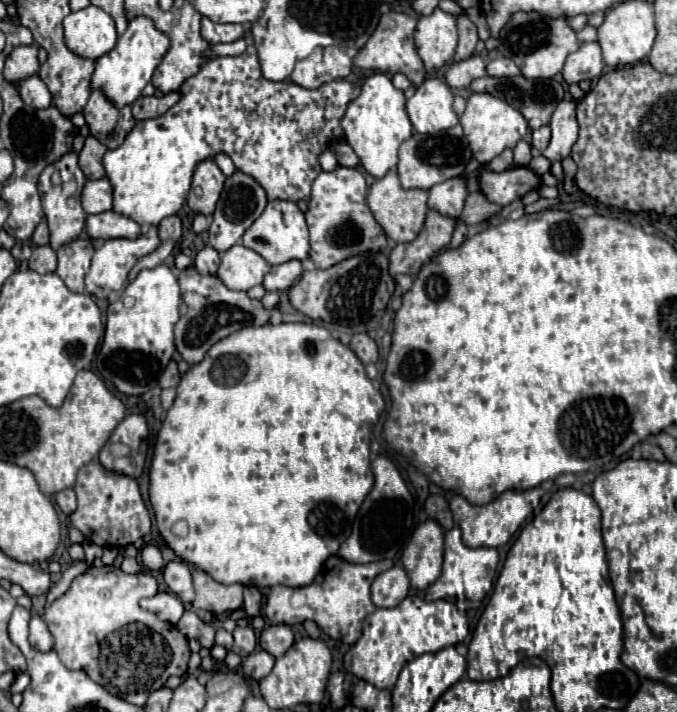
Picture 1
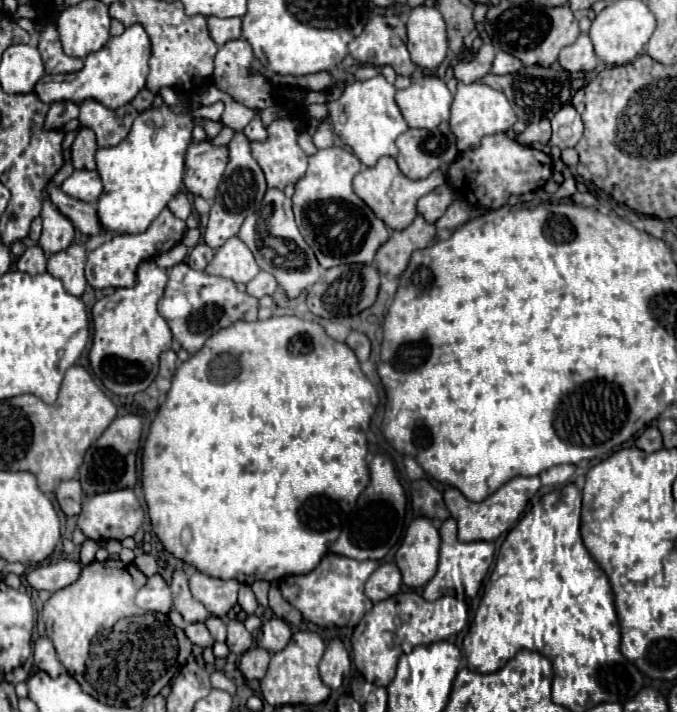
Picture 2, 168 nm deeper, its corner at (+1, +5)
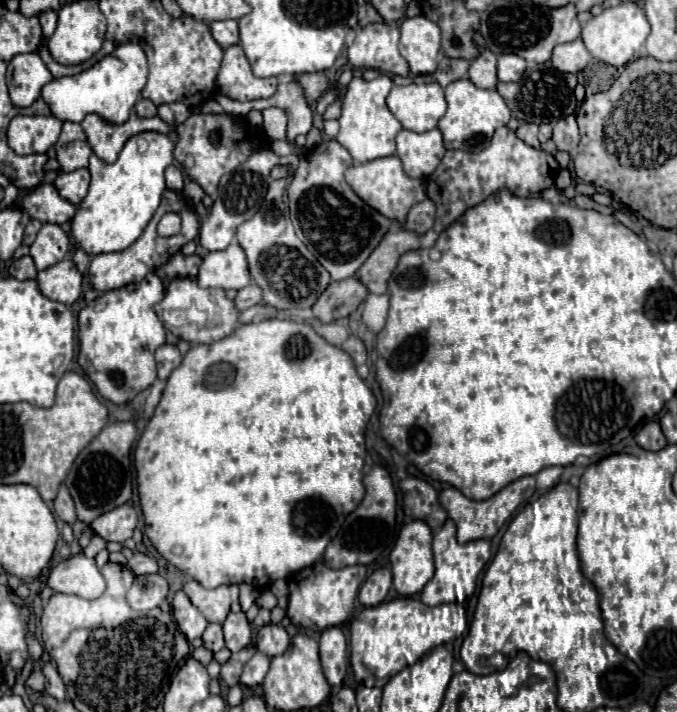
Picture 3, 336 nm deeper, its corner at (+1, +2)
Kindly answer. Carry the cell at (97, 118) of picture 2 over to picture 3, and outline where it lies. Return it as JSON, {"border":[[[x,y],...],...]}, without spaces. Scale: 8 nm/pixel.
{"border":[[[130,113],[128,121],[122,125],[106,123],[98,115],[86,115],[82,121],[82,129],[88,137],[88,145],[92,147],[94,155],[98,155],[104,163],[114,163],[124,143],[142,131],[156,131],[156,133],[170,133],[174,131],[172,125],[164,123],[160,117],[138,117],[136,113]]]}

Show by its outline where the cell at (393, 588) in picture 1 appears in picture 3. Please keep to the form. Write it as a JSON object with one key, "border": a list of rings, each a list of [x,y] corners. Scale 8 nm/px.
{"border":[[[382,567],[382,569],[376,569],[376,571],[364,581],[364,585],[360,587],[358,599],[360,599],[360,603],[366,605],[366,607],[376,605],[376,603],[382,603],[384,597],[388,595],[390,587],[392,587],[392,573],[390,573],[390,569],[384,569],[384,567]]]}

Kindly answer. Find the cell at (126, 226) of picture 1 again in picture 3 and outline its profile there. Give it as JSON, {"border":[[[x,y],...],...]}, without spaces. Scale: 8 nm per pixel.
{"border":[[[54,185],[34,187],[30,193],[22,195],[14,205],[26,211],[30,217],[38,219],[40,223],[62,225],[68,223],[76,213],[76,207],[62,199]]]}

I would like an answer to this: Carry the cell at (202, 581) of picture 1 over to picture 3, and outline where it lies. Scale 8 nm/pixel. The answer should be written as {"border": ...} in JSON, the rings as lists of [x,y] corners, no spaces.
{"border":[[[188,579],[184,585],[184,593],[210,623],[222,623],[230,613],[230,591],[226,585],[204,589],[198,581]]]}

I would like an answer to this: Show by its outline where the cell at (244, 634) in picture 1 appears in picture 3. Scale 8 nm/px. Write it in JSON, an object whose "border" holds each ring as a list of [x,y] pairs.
{"border":[[[230,609],[228,617],[222,625],[224,625],[224,641],[230,651],[240,651],[250,643],[252,631],[250,631],[250,623],[246,619],[246,613],[242,609],[239,612],[232,612]]]}

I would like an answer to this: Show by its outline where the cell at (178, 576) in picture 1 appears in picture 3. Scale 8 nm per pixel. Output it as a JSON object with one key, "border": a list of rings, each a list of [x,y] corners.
{"border":[[[178,591],[174,595],[174,601],[172,601],[172,615],[180,627],[180,631],[186,635],[186,639],[192,643],[194,639],[202,637],[208,621],[204,619],[204,615],[192,605],[192,601],[182,593]]]}

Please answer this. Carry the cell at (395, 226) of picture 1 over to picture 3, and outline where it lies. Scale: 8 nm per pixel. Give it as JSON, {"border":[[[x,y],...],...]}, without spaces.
{"border":[[[396,155],[380,157],[380,159],[374,159],[374,161],[362,163],[362,165],[352,165],[344,173],[344,177],[346,177],[346,183],[356,191],[356,195],[362,201],[366,201],[372,209],[380,211],[388,219],[396,219],[396,221],[402,221],[402,223],[404,223],[410,207],[426,199],[424,181],[404,175],[404,171],[400,167],[400,159],[396,159]]]}

